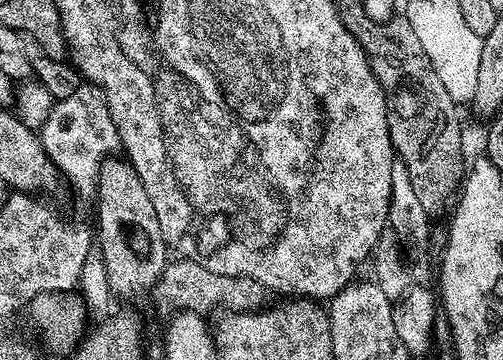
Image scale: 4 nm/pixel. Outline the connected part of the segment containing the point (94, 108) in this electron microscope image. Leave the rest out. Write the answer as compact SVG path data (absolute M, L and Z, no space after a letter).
M83 83L76 95L54 101L41 126L42 146L50 157L50 163L59 174L62 173L74 184L74 189L84 196L93 198L98 192L98 173L103 164L98 162L98 121L106 125L106 95L100 86Z

